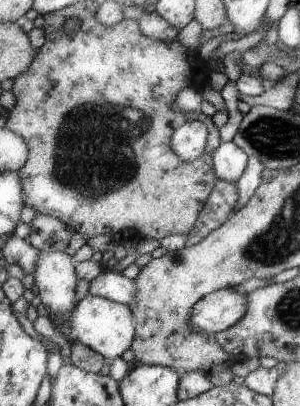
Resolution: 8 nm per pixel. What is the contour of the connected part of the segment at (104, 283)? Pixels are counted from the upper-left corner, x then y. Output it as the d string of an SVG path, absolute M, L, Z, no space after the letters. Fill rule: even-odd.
M103 271L90 282L88 293L129 305L136 290L135 279L128 279L118 272Z

